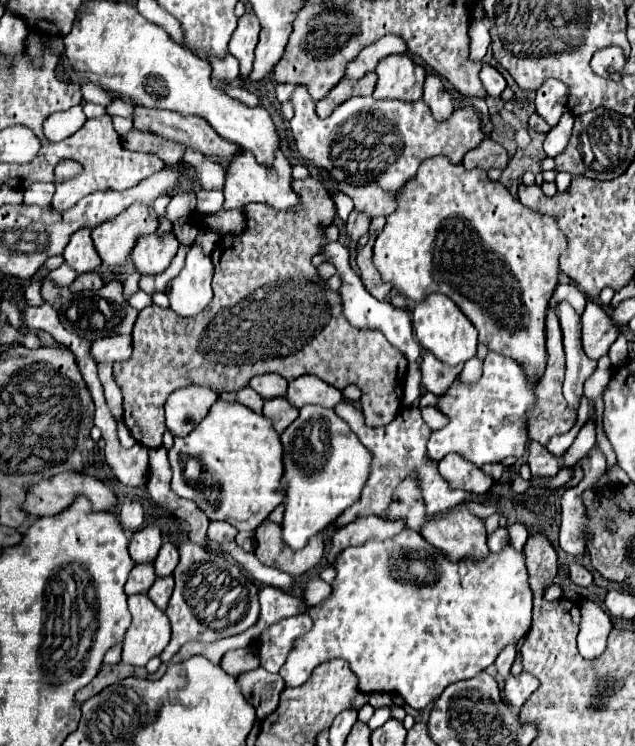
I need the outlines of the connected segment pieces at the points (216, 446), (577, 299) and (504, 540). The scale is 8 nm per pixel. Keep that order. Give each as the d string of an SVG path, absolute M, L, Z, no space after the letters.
M216 400L208 416L186 436L174 438L172 450L168 450L172 466L172 490L186 500L194 500L208 520L228 520L234 528L244 532L254 532L268 514L284 502L286 488L282 488L284 464L282 464L282 442L280 434L274 430L272 422L262 416L246 410L238 402Z
M562 284L562 286L558 286L558 288L554 290L552 300L550 300L550 308L556 310L556 304L558 304L560 300L566 300L578 314L582 314L582 310L584 310L586 306L586 295L578 290L576 284Z
M498 528L492 534L488 534L488 548L490 552L498 552L508 544L508 528Z

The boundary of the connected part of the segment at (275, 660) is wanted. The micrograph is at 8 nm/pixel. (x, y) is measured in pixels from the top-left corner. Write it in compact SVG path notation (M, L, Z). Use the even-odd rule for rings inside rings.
M298 614L294 618L284 618L282 622L276 622L258 638L254 644L256 654L260 658L260 666L268 672L278 672L284 664L288 652L292 650L292 644L298 636L306 634L312 626L312 620L308 614Z

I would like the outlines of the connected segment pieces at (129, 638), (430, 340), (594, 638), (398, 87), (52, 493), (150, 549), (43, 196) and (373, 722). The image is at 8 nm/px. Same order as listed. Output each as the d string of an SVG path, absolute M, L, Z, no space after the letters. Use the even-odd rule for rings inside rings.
M146 594L130 596L128 610L132 614L132 626L124 638L122 662L130 666L146 666L146 662L160 656L170 642L170 622Z
M430 294L426 302L416 304L412 312L412 326L414 326L418 342L448 366L464 364L476 354L478 334L476 334L474 324L468 322L468 318L458 310L458 306L444 294Z
M580 600L580 634L578 634L578 650L584 658L598 658L606 648L606 638L612 630L610 616L594 602Z
M408 54L386 56L376 66L378 84L374 98L394 98L394 100L418 100L422 98L424 66L416 64Z
M62 472L62 474L56 474L54 478L50 478L50 482L42 480L34 486L28 488L26 492L26 500L22 502L22 510L30 516L52 516L52 514L60 514L64 508L68 508L72 504L72 500L78 496L78 494L84 494L90 502L92 502L92 508L94 510L110 510L114 504L116 504L116 496L114 492L100 480L88 476L88 474L82 474L82 472Z
M144 526L142 530L134 532L130 546L128 546L128 552L136 564L154 562L160 546L162 546L160 528L158 526Z
M36 182L24 190L24 204L38 204L38 206L50 206L54 194L54 184L42 184Z
M378 708L378 710L374 710L372 718L368 720L368 728L370 728L370 730L380 728L388 718L390 718L390 708Z

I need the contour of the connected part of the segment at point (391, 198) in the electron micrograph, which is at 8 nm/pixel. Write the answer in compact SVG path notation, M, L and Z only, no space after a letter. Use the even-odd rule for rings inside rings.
M340 182L338 190L344 192L346 196L350 196L354 202L354 208L368 214L370 218L388 216L396 208L398 190L394 194L390 194L390 192L382 190L380 186L350 186L346 182Z

